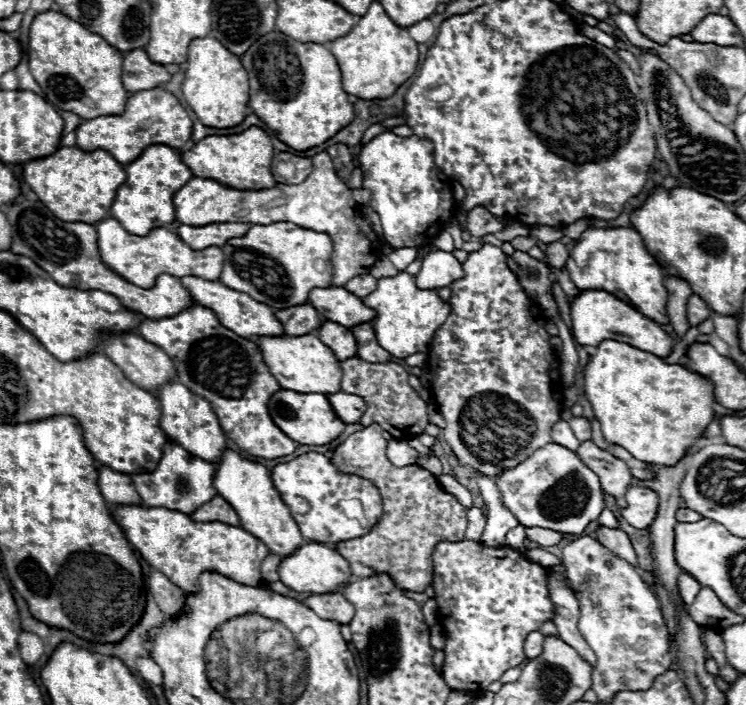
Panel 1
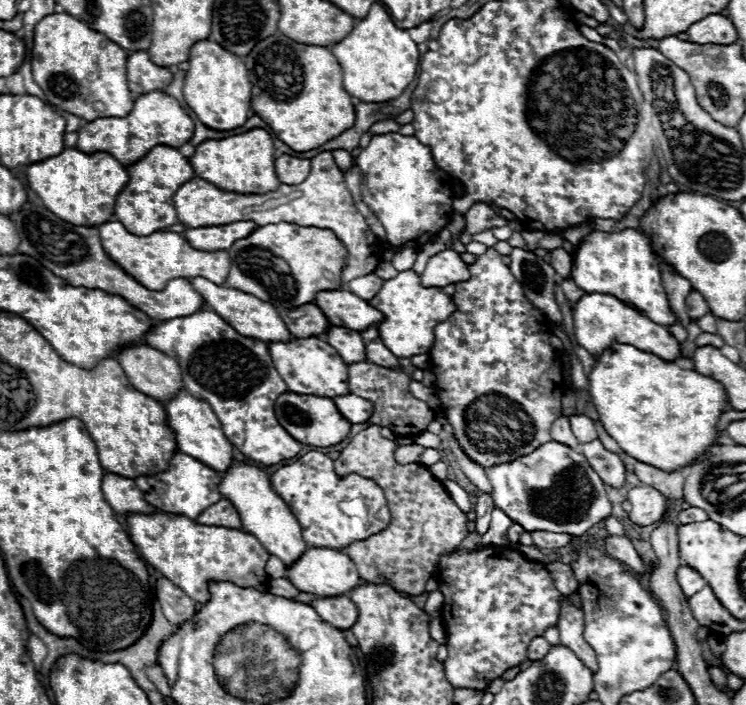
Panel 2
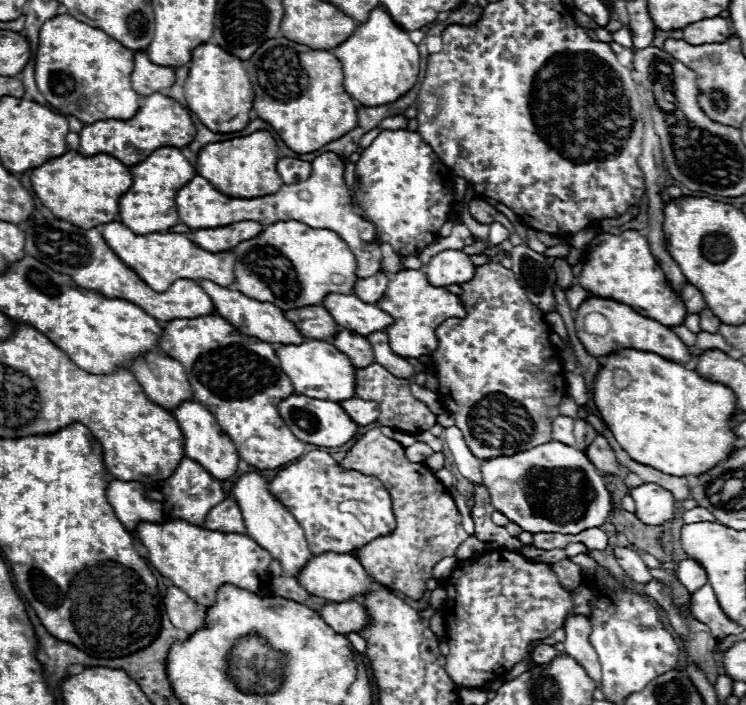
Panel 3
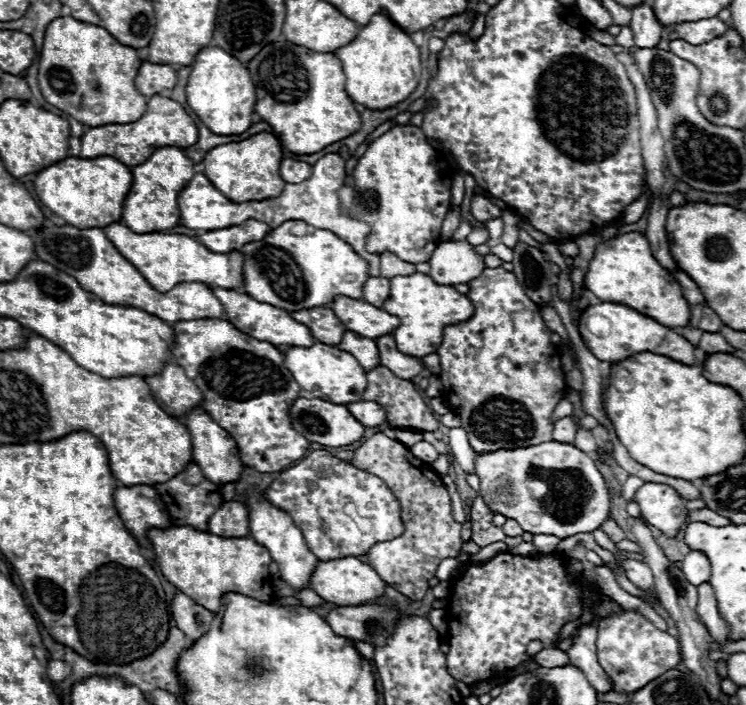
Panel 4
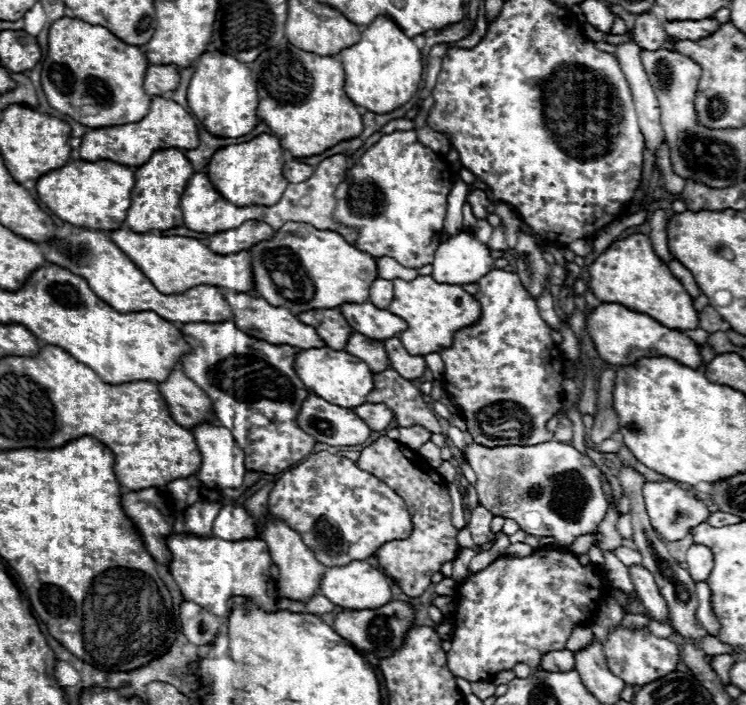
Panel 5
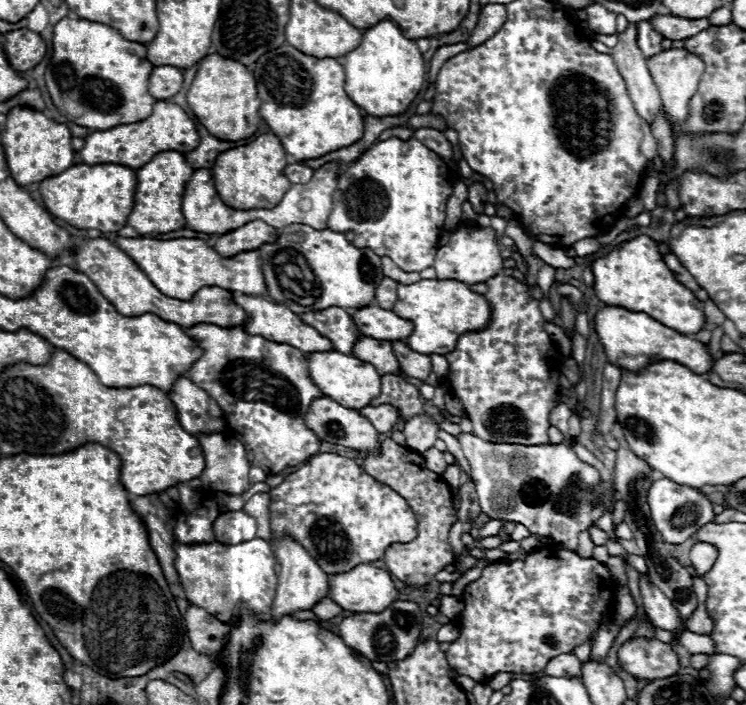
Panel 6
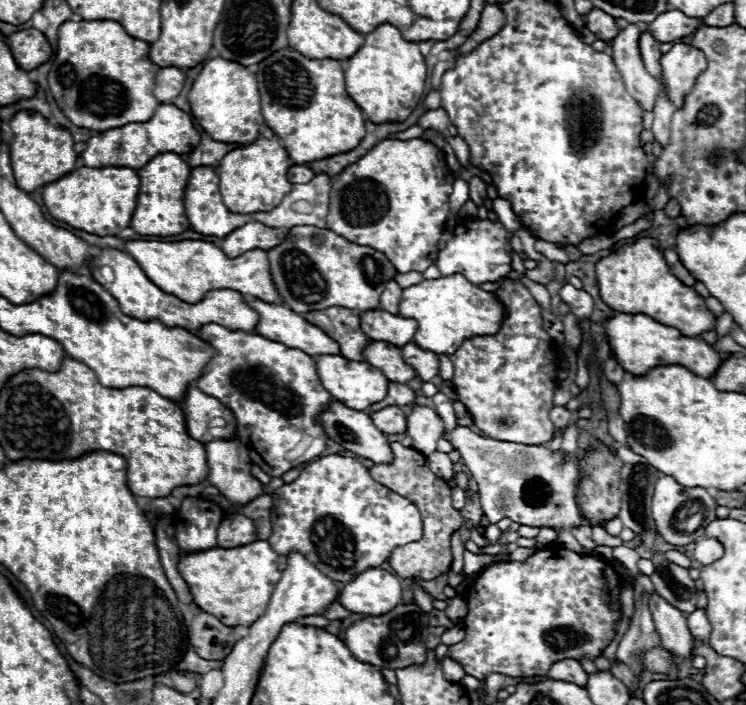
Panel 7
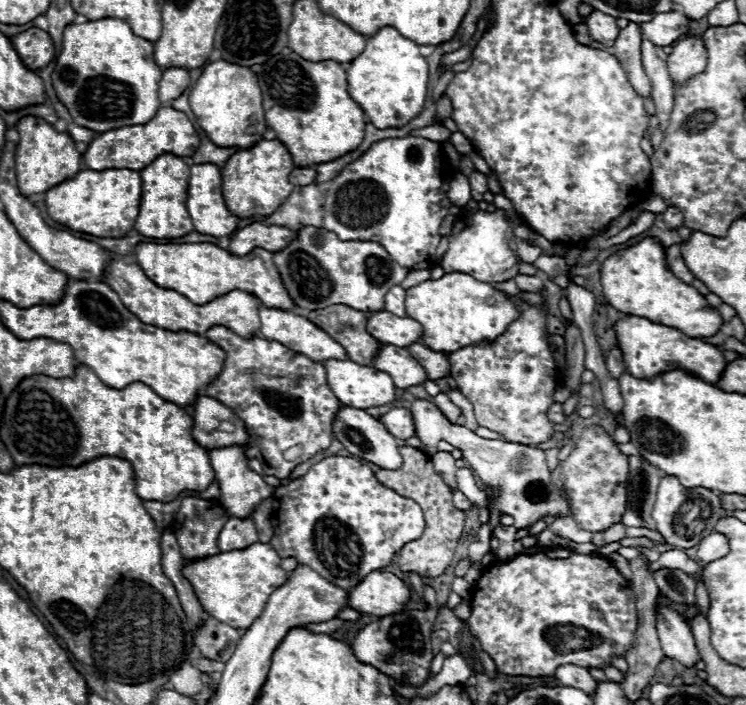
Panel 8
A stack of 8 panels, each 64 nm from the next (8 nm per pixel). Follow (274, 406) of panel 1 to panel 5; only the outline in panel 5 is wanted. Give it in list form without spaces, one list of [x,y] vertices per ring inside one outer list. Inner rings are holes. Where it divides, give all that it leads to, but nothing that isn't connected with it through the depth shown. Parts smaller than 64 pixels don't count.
[[[310,396],[298,414],[298,426],[316,442],[328,446],[358,446],[370,440],[372,428],[342,406],[332,406],[320,396]]]

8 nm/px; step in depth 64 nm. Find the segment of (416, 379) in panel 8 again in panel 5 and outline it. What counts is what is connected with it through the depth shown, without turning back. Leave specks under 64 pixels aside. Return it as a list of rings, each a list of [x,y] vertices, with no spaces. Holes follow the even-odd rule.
[[[354,332],[348,340],[346,352],[360,358],[362,362],[366,362],[372,372],[384,372],[386,368],[390,368],[390,360],[388,360],[388,354],[386,354],[382,340],[364,338],[362,334]]]

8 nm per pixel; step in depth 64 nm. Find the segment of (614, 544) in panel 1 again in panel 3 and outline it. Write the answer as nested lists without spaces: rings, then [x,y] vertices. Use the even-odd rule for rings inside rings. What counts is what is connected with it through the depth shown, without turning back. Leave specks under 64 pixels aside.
[[[612,546],[614,548],[614,556],[618,558],[618,564],[624,568],[624,572],[628,574],[628,578],[636,584],[644,584],[644,582],[650,582],[652,580],[652,574],[650,574],[650,568],[642,562],[642,558],[630,550],[630,548],[618,548],[618,546]]]

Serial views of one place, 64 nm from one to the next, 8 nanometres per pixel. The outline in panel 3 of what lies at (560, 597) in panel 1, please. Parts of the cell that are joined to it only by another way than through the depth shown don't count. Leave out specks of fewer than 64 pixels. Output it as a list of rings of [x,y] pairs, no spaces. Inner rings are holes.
[[[568,616],[564,622],[564,630],[566,630],[566,654],[576,658],[576,662],[580,662],[580,666],[584,666],[584,670],[588,670],[588,676],[594,680],[596,686],[602,684],[602,672],[600,672],[600,662],[598,656],[588,640],[590,632],[592,632],[592,624],[588,622],[586,616]]]

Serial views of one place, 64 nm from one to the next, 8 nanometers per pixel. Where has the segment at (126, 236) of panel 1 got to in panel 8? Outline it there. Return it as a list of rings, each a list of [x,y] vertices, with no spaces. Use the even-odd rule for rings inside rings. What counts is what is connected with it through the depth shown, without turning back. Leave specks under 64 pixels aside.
[[[138,244],[134,256],[146,276],[162,288],[176,290],[186,296],[194,304],[206,304],[218,296],[224,296],[232,290],[242,290],[256,294],[256,298],[264,306],[272,306],[278,310],[298,310],[292,302],[290,294],[284,290],[284,282],[276,264],[272,260],[272,252],[256,248],[246,256],[234,256],[228,250],[222,250],[216,244]]]

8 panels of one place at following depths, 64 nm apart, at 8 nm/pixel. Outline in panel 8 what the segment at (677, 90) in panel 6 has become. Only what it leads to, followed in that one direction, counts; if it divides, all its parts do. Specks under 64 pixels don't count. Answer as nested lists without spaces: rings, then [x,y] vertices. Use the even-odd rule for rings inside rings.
[[[700,36],[680,38],[672,44],[672,54],[668,54],[668,72],[674,82],[686,82],[694,74],[706,68],[706,46]]]

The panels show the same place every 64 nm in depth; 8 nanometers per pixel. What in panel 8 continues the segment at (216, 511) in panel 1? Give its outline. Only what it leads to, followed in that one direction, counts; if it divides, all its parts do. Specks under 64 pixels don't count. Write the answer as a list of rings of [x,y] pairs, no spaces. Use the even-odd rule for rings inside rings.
[[[230,518],[218,536],[218,548],[222,552],[242,550],[254,542],[258,542],[258,534],[256,534],[256,526],[252,520]]]

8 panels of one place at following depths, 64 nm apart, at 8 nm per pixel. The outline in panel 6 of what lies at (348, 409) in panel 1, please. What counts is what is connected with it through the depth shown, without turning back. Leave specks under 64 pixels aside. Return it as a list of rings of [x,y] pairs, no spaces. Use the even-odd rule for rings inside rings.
[[[382,404],[382,406],[376,406],[376,408],[374,406],[364,406],[360,410],[360,414],[366,416],[372,422],[372,426],[376,426],[376,430],[382,432],[382,434],[392,432],[396,428],[396,424],[400,422],[398,410],[390,404]]]

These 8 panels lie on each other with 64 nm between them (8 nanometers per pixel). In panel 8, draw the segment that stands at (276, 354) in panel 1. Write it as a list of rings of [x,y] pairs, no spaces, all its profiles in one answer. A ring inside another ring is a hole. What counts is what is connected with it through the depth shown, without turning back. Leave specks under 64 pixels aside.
[[[328,360],[324,362],[324,368],[330,390],[348,408],[366,410],[370,406],[398,402],[396,386],[386,372],[372,366],[360,366],[352,360]]]

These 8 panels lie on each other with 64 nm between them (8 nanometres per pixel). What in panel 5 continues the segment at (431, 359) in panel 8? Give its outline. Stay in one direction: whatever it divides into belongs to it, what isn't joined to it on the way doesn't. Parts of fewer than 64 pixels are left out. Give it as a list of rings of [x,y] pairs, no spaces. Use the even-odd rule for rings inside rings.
[[[388,338],[386,342],[386,352],[388,352],[388,358],[392,362],[392,368],[406,380],[412,380],[412,378],[420,378],[426,370],[426,360],[424,356],[412,356],[404,350],[400,338]]]

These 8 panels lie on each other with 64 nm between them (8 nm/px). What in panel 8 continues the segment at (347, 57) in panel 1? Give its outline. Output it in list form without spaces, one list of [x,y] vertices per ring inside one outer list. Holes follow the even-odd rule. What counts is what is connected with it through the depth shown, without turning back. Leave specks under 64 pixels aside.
[[[392,26],[380,28],[378,34],[370,36],[366,40],[364,52],[346,66],[346,76],[348,76],[348,94],[352,96],[354,102],[360,104],[360,108],[366,114],[366,120],[372,122],[374,126],[406,126],[412,118],[416,118],[422,112],[422,108],[426,104],[426,92],[428,92],[428,62],[418,52],[418,44],[414,44],[408,38],[404,38]]]

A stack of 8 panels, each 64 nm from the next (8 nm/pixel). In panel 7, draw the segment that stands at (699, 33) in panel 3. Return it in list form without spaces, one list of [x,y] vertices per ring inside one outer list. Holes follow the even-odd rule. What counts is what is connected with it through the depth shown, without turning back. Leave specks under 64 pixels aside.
[[[670,10],[660,14],[654,22],[648,24],[648,32],[658,40],[658,42],[676,42],[688,34],[692,34],[698,28],[696,18],[684,16],[680,10]]]

